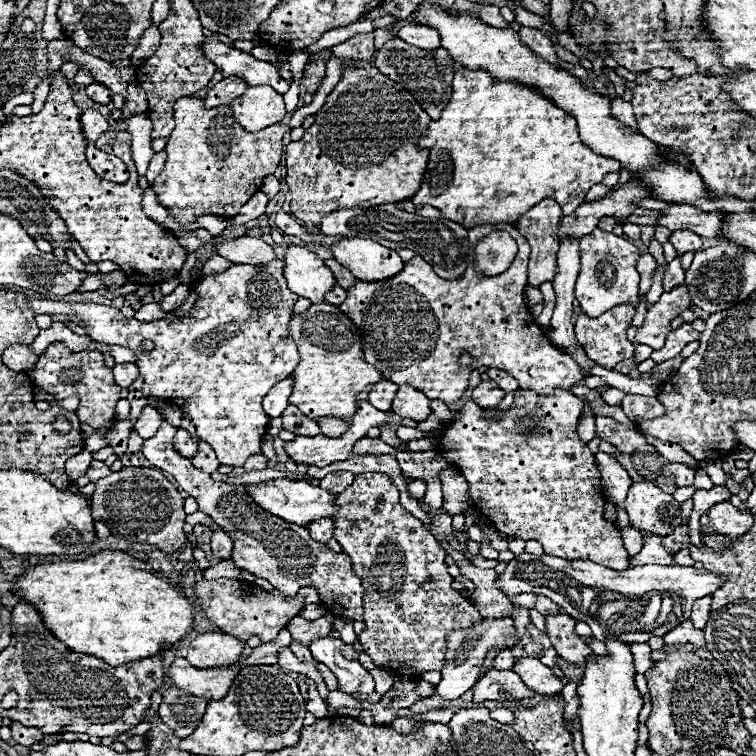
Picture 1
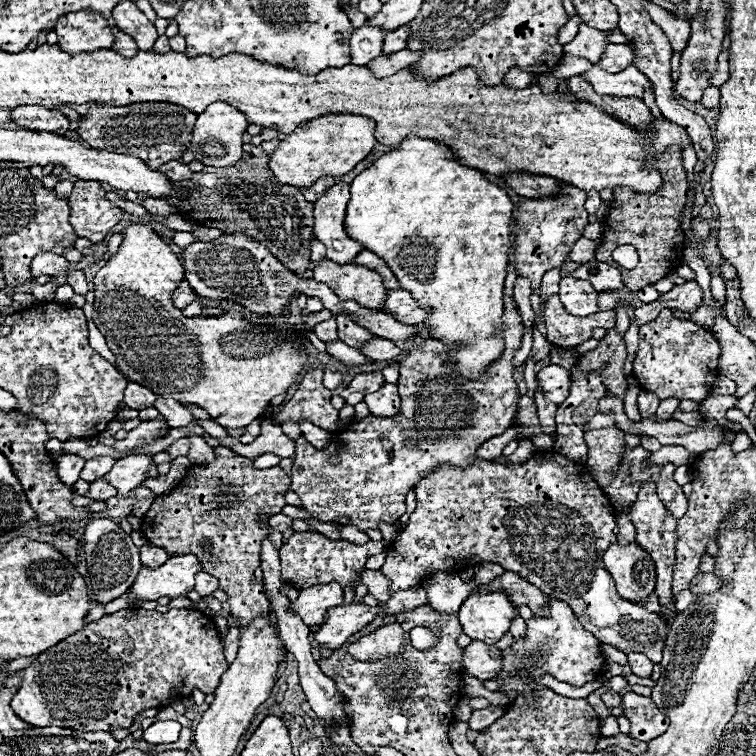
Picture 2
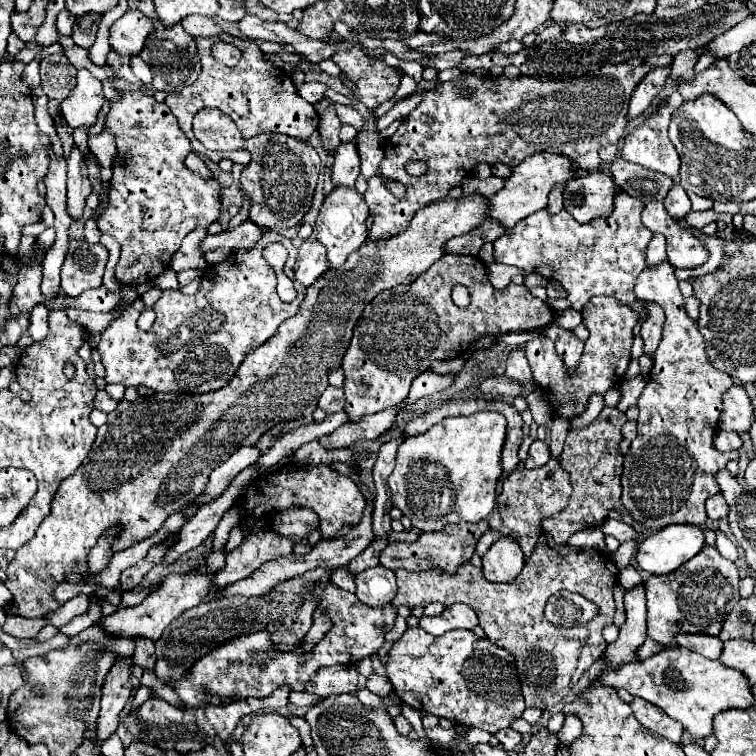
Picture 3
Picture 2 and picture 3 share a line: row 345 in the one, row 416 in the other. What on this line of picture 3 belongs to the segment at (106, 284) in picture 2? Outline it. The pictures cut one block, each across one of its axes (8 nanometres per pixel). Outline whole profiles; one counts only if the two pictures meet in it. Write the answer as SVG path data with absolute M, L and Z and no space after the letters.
M478 192L468 196L464 194L458 200L444 198L418 210L404 232L386 240L362 242L362 246L348 256L344 266L336 270L330 268L312 286L306 288L306 298L302 300L298 312L282 322L274 338L244 358L236 378L232 378L224 390L216 390L212 394L156 392L150 396L140 396L134 402L118 402L118 408L108 414L106 424L98 428L88 458L82 462L76 474L72 474L72 478L60 482L52 504L52 514L36 530L36 536L16 550L16 556L6 570L8 580L4 584L14 594L12 604L16 614L26 618L40 618L46 612L56 610L60 604L52 596L54 586L62 582L68 572L84 574L84 566L88 566L88 550L96 544L96 538L108 526L114 526L116 522L124 526L126 534L124 542L120 542L120 550L152 536L172 512L184 508L192 498L204 492L208 474L226 462L232 452L236 452L240 446L254 446L258 438L278 422L312 416L318 398L328 388L328 374L342 364L348 342L352 338L352 328L364 306L372 302L378 292L398 284L410 284L416 276L426 272L446 252L446 242L450 238L478 228L488 218L488 212L488 198Z

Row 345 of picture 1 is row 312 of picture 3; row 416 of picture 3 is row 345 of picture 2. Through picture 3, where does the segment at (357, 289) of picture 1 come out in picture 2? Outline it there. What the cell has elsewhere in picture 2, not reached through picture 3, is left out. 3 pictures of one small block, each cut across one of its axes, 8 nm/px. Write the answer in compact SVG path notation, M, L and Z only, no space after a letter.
M338 316L336 320L338 320L338 338L352 348L362 348L370 338L374 338L370 332L354 324L350 316Z

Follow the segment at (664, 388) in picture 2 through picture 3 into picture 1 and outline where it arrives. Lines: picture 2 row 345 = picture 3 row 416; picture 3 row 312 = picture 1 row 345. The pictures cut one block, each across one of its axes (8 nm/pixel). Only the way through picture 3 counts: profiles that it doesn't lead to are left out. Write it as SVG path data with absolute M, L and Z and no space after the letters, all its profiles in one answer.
M684 322L680 328L672 330L672 332L666 336L666 346L664 346L662 350L654 350L650 358L652 358L656 364L666 362L666 360L672 360L672 358L676 358L676 356L682 352L682 348L684 348L686 344L696 342L698 338L700 338L700 332L694 330L692 324Z

